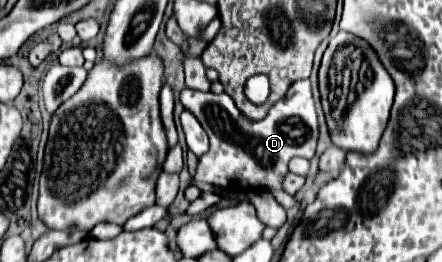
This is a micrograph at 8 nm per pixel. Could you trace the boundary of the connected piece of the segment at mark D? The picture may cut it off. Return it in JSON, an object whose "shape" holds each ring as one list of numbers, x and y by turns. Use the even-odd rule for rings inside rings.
{"shape":[[297,80,285,98,279,100,259,122,247,120,235,106,233,98,227,94,197,92,185,88,181,92,181,102,189,112,197,116,211,140,211,150,199,158,197,174,193,176,195,182,207,182,223,190,283,190,283,178,289,172,289,160,293,156,307,160,315,156,319,124,309,80]]}

